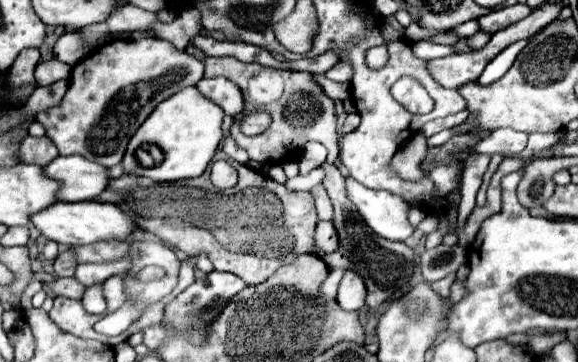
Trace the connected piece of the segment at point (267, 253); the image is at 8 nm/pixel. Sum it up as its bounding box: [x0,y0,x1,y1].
[94,161,318,285]

